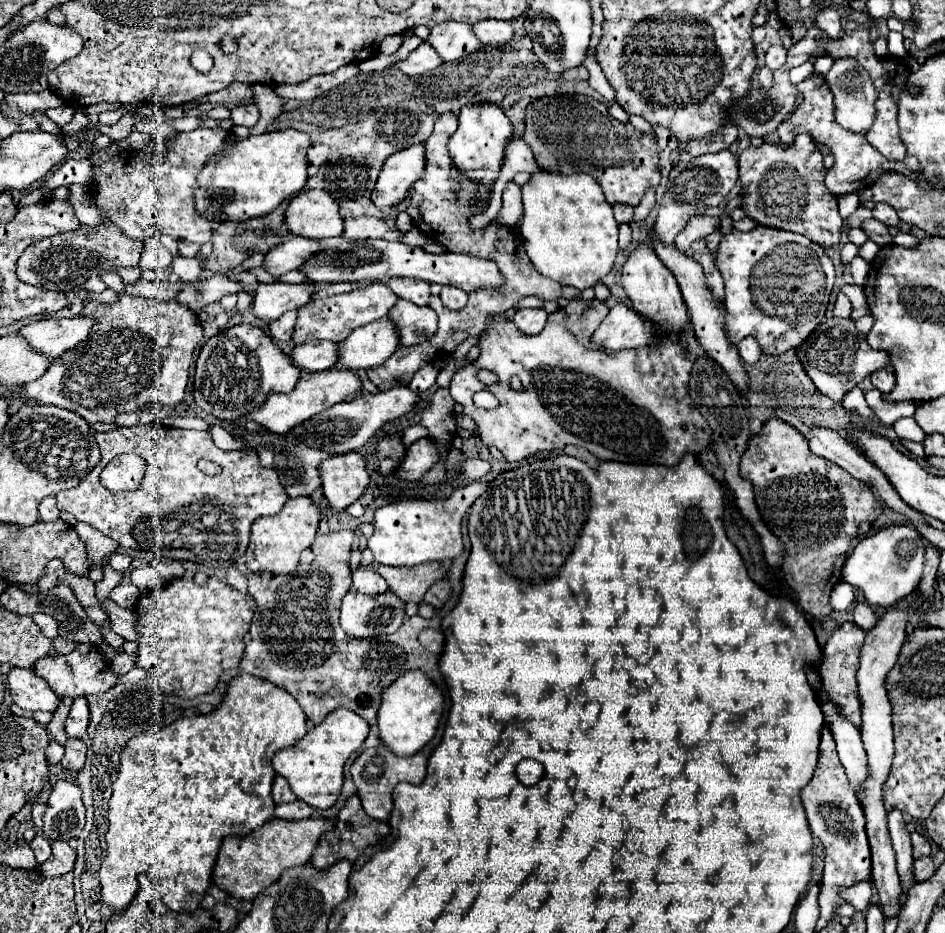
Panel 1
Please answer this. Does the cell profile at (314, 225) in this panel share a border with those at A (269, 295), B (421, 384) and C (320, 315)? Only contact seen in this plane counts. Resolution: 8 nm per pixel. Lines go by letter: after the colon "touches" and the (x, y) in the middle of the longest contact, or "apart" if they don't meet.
A: apart
B: apart
C: apart

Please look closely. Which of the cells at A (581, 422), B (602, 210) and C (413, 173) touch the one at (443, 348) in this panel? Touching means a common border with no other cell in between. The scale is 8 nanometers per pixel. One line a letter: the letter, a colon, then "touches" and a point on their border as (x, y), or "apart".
A: touches (488, 321)
B: touches (540, 273)
C: touches (421, 172)

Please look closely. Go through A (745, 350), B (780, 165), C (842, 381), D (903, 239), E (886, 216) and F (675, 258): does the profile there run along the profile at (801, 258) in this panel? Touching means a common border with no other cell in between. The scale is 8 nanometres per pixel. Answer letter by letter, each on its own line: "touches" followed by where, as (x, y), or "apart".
A: touches (755, 341)
B: touches (794, 232)
C: touches (811, 333)
D: apart
E: apart
F: touches (726, 330)

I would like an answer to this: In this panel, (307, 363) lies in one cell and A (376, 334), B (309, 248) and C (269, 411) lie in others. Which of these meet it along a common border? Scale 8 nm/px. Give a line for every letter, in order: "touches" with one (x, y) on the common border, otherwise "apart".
A: touches (337, 355)
B: apart
C: touches (318, 371)

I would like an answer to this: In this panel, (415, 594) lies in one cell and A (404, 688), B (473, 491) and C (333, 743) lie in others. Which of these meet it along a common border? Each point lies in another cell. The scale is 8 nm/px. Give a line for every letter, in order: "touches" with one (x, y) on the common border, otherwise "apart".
A: apart
B: touches (412, 565)
C: apart

